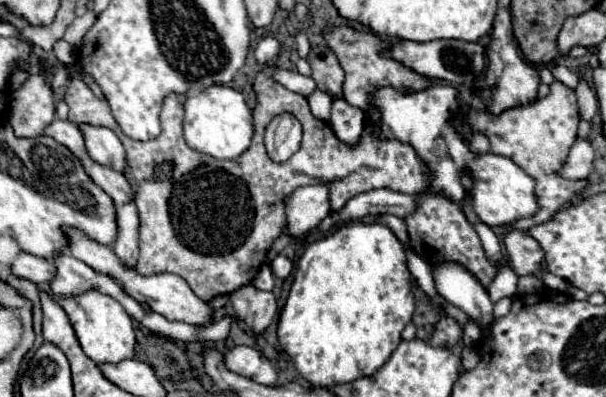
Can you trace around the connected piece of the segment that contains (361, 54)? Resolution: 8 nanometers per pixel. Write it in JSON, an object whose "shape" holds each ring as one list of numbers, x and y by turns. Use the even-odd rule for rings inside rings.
{"shape":[[329,27,325,33,325,41,339,57,339,63,345,71,343,96,359,109,367,109,367,89,371,89,371,85,411,85,411,89,423,89,431,85,427,77,419,77,417,73,411,73,411,69,403,69,403,65,399,65,397,61,379,57,379,45,387,43,373,33,359,33,351,27]]}

